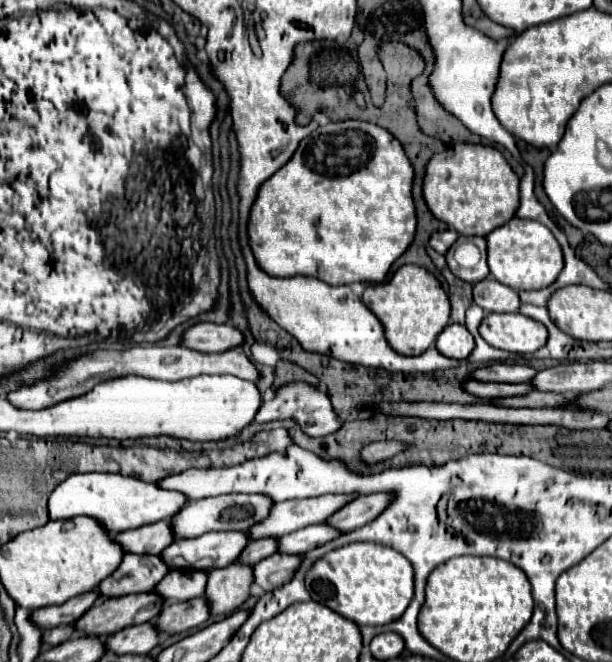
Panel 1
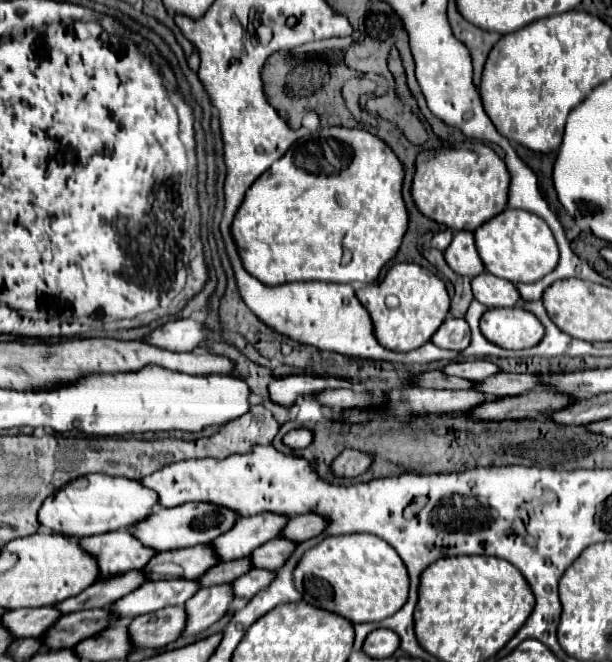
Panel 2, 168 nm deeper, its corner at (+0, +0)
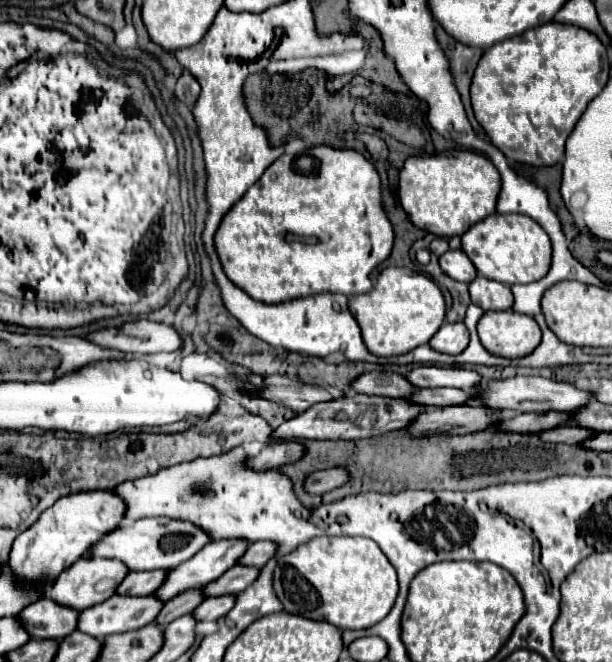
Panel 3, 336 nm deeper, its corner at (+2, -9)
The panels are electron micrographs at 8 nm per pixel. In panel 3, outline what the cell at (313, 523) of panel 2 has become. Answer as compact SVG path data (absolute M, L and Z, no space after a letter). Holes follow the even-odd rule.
M251 543L237 563L245 567L263 567L275 555L275 549L275 543Z

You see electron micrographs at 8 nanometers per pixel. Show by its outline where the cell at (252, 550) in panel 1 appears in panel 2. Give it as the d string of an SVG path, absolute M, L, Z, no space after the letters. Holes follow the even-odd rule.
M239 558L239 560L229 560L229 562L219 562L213 566L213 570L207 570L203 578L199 578L201 586L213 586L213 584L223 584L223 582L233 582L245 572L251 570L251 558Z

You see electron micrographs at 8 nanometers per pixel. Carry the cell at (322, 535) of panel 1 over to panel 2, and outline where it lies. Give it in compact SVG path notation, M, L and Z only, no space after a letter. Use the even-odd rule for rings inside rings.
M277 536L277 538L269 540L267 544L259 546L251 554L251 560L255 562L255 568L279 570L295 548L297 548L297 542L293 542L293 540L285 538L285 536Z

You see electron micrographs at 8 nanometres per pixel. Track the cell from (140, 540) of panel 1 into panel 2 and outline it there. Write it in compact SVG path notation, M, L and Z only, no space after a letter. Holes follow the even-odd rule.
M115 530L99 536L89 536L89 538L83 538L81 542L83 546L87 546L87 550L91 550L91 554L95 554L95 558L99 558L99 570L103 570L99 578L109 578L111 574L121 574L131 568L145 568L145 564L155 556L155 550L141 544L131 534L131 530Z

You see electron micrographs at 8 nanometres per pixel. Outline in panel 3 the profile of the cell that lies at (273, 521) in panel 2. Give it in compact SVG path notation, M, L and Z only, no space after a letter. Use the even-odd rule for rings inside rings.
M221 539L207 543L193 559L169 569L163 585L153 593L161 603L167 603L181 591L205 587L213 579L219 579L229 567L237 563L237 555L247 547L239 539Z

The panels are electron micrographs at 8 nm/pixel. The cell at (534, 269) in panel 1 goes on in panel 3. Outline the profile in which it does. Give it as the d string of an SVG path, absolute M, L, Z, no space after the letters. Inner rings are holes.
M493 213L481 219L461 235L461 249L467 253L481 275L505 285L533 283L547 275L551 267L549 235L531 217L517 213Z

